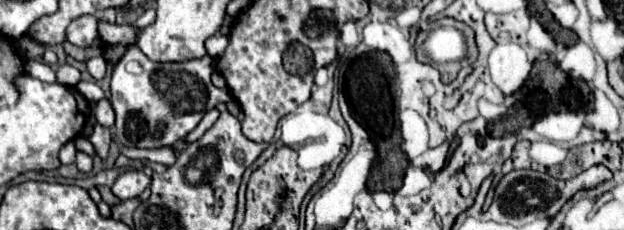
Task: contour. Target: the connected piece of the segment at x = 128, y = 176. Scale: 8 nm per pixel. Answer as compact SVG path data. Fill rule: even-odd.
M126 171L112 185L112 193L120 201L134 199L134 197L140 197L140 193L148 187L148 183L150 183L150 175L148 173L142 173L142 171Z

